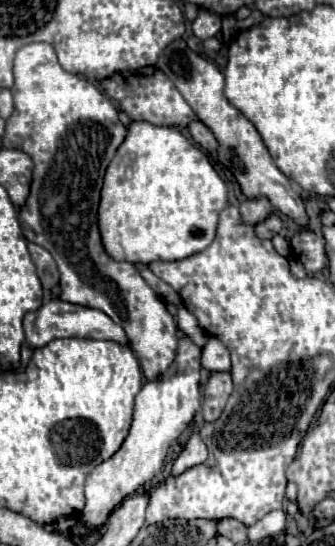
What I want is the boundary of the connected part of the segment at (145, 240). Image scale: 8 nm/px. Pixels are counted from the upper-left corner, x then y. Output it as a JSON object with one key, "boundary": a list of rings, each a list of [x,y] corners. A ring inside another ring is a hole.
{"boundary":[[[133,121],[123,145],[117,149],[105,173],[105,191],[99,201],[101,243],[111,259],[143,263],[177,261],[191,257],[215,239],[219,213],[227,207],[227,187],[211,167],[209,159],[177,127],[157,127],[145,121]]]}

